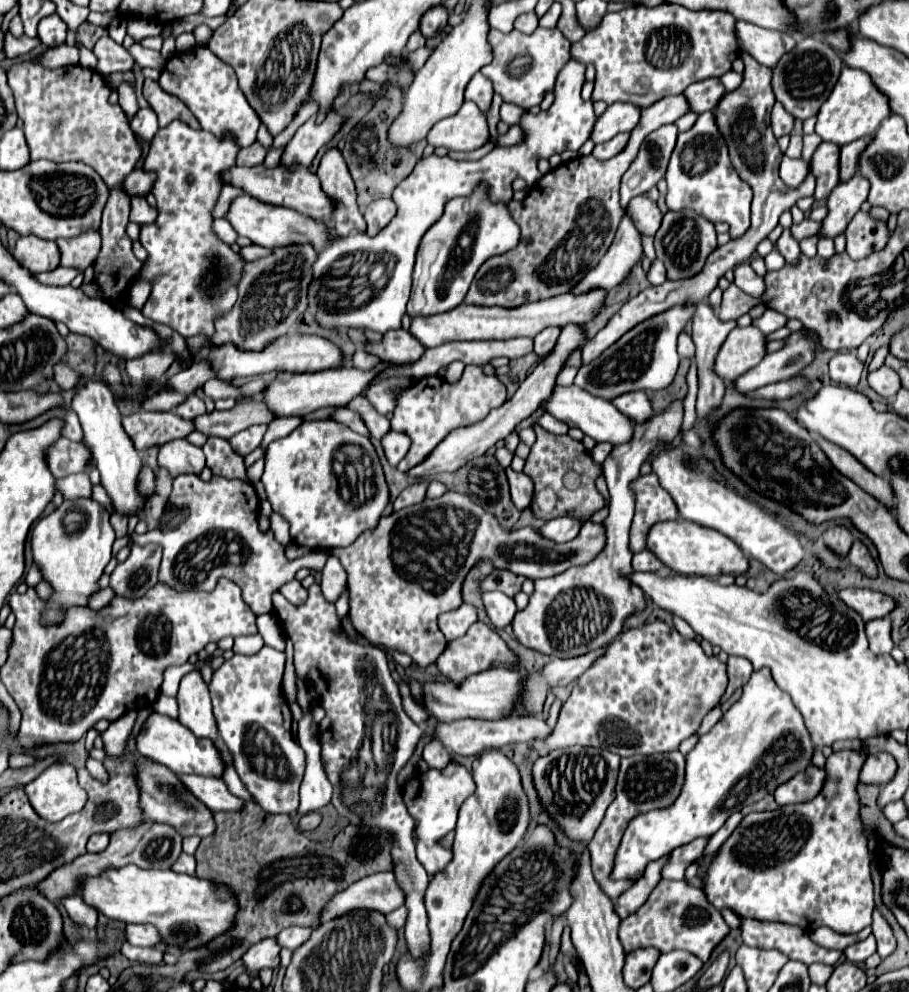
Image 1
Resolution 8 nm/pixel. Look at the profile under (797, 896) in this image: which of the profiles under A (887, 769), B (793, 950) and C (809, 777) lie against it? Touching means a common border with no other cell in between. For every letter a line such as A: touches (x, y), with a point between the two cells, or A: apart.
A: touches (861, 767)
B: touches (778, 921)
C: touches (813, 797)

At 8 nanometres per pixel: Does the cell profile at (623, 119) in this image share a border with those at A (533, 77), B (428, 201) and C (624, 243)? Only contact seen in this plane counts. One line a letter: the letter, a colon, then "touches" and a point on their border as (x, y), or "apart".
A: apart
B: touches (593, 127)
C: apart

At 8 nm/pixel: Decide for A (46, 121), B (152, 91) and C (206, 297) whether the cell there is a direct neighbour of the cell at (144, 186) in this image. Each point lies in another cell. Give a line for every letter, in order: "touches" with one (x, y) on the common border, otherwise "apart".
A: touches (125, 175)
B: apart
C: touches (156, 176)

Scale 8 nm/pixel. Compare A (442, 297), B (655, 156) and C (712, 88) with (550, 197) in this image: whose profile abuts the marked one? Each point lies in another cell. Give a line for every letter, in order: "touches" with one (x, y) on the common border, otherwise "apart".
A: touches (501, 253)
B: touches (634, 160)
C: touches (688, 101)

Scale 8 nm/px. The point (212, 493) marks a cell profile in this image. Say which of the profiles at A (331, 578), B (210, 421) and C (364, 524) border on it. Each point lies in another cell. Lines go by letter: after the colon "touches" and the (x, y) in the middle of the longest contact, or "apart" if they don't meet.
A: touches (325, 563)
B: apart
C: touches (320, 548)

